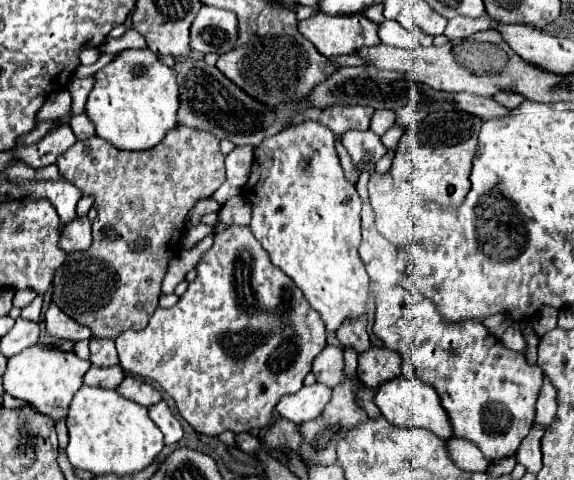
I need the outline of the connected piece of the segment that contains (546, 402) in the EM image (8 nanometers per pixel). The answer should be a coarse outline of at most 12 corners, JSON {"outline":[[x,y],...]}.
{"outline":[[543,376],[537,398],[537,420],[543,426],[555,418],[557,390]]}

